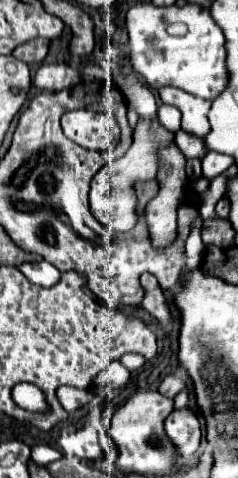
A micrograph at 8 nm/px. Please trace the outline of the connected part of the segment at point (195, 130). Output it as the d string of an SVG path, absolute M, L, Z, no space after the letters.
M161 87L159 97L163 103L177 107L183 113L181 129L191 135L207 135L209 133L209 121L207 113L211 109L211 101L193 97L177 87Z

